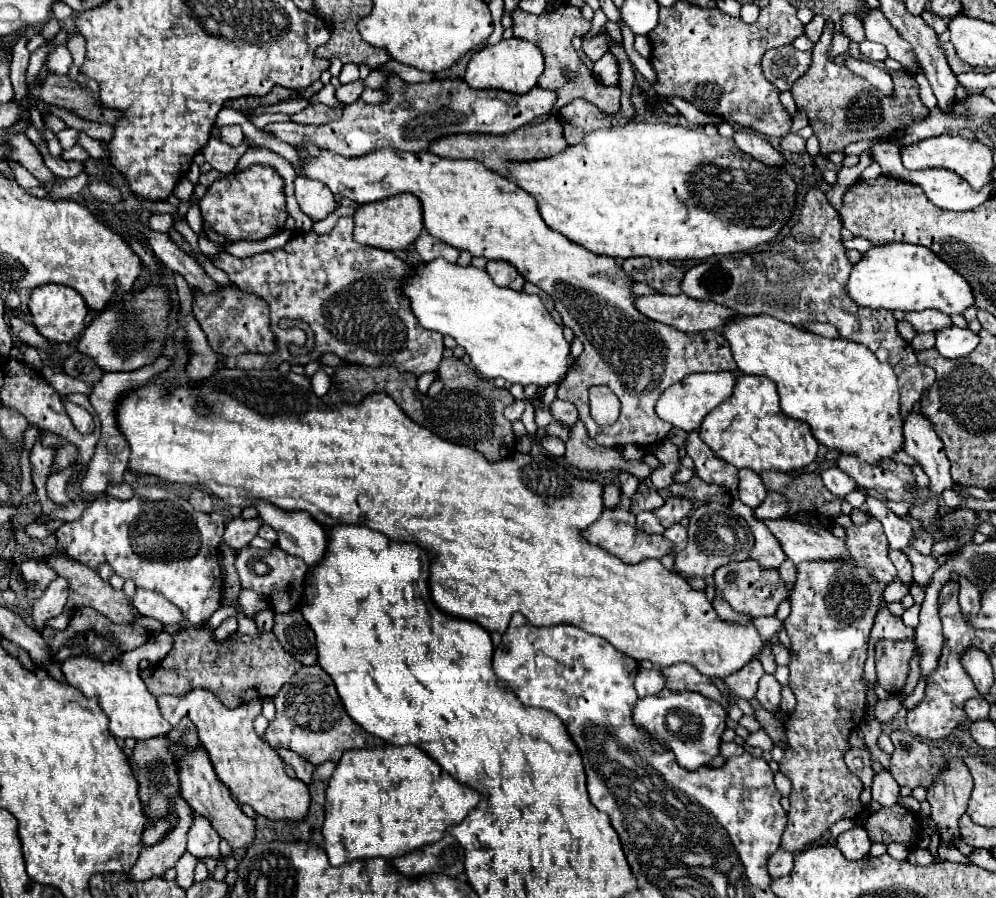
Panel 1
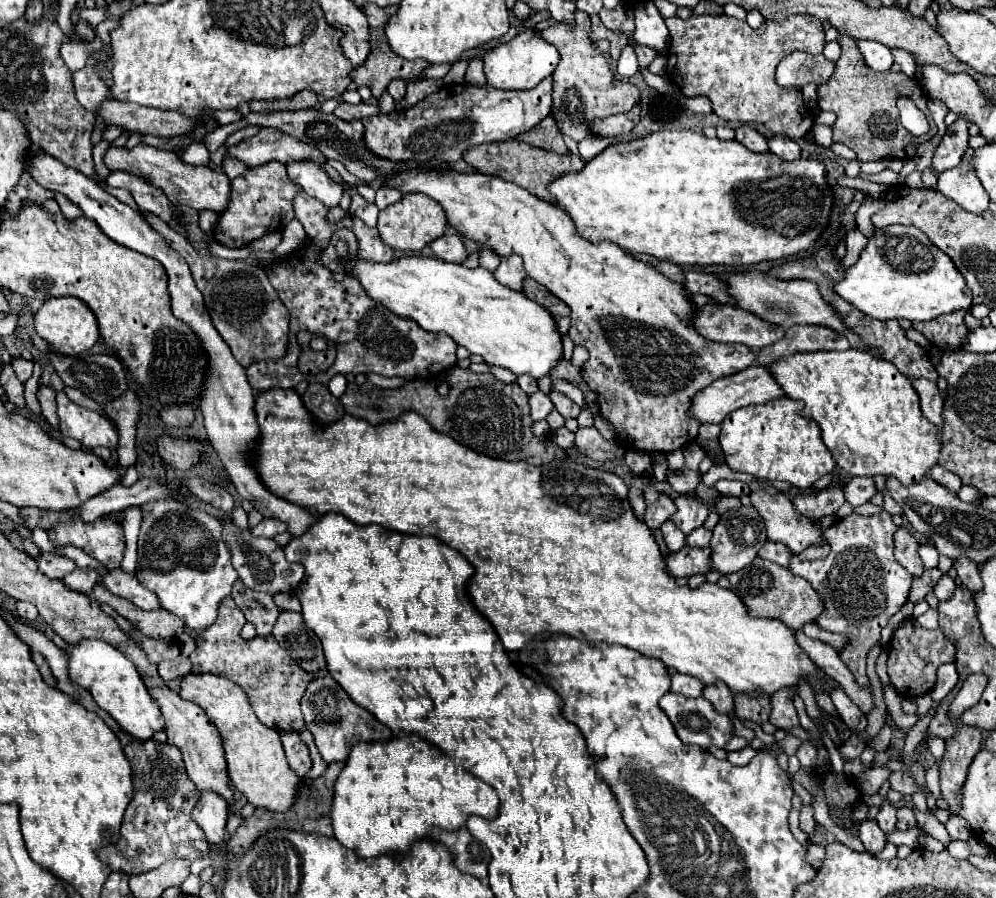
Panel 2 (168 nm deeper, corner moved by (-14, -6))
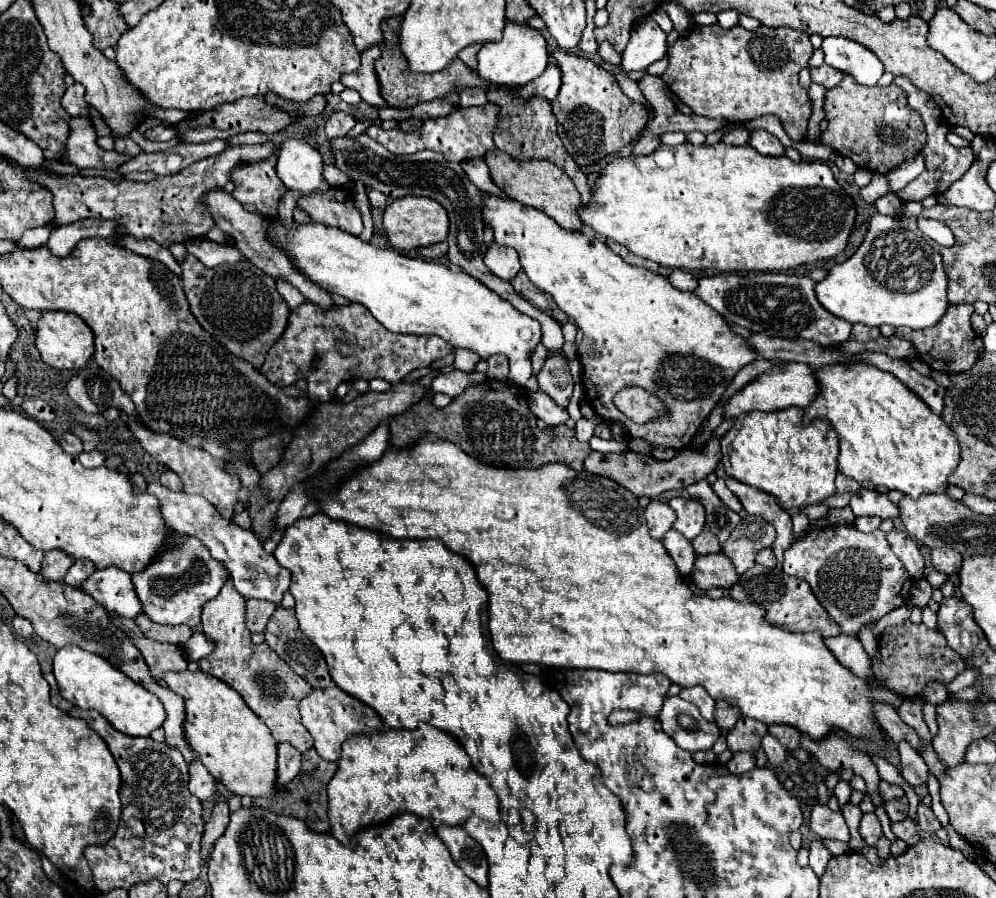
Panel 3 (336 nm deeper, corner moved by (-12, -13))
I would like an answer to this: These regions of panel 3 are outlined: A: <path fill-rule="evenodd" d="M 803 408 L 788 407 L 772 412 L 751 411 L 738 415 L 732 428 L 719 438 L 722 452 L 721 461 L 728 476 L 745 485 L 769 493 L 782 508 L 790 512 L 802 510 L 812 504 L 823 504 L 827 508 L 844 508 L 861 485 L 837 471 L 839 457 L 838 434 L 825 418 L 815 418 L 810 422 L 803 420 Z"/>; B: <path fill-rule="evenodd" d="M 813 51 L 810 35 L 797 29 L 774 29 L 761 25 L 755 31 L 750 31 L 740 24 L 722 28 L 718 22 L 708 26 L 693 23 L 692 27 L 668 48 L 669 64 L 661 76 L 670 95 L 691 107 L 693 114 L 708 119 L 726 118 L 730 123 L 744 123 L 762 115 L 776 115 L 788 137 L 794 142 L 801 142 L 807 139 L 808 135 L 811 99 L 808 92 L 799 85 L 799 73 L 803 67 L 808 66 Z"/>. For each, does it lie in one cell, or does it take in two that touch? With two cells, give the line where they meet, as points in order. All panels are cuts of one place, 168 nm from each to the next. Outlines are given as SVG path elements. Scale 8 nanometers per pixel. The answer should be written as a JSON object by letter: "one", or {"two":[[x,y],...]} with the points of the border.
{"A":{"two":[[838,473],[834,477],[835,491],[819,502]]},"B":"one"}

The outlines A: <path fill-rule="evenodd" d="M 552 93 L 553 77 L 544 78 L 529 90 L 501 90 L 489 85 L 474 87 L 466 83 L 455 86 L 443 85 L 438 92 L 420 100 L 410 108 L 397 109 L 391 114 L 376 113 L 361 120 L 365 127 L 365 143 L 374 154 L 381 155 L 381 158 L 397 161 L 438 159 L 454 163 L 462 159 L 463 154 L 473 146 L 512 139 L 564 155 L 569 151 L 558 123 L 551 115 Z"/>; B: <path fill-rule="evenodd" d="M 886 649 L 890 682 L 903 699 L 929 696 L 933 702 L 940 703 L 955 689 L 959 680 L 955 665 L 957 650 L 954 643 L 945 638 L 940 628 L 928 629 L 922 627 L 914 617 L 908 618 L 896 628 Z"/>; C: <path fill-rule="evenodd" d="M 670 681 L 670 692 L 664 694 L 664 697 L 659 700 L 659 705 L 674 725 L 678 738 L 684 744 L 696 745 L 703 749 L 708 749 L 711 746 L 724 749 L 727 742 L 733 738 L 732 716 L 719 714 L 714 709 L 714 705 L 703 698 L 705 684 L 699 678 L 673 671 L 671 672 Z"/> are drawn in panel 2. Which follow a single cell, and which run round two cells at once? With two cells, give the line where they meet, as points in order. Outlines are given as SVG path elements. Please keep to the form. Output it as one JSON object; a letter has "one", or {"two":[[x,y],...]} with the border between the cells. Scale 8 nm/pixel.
{"A":{"two":[[550,115],[547,115],[531,128],[520,133],[516,138]]},"B":{"two":[[954,663],[942,663],[937,668],[936,680],[928,695]]},"C":{"two":[[670,692],[695,698],[702,697]]}}

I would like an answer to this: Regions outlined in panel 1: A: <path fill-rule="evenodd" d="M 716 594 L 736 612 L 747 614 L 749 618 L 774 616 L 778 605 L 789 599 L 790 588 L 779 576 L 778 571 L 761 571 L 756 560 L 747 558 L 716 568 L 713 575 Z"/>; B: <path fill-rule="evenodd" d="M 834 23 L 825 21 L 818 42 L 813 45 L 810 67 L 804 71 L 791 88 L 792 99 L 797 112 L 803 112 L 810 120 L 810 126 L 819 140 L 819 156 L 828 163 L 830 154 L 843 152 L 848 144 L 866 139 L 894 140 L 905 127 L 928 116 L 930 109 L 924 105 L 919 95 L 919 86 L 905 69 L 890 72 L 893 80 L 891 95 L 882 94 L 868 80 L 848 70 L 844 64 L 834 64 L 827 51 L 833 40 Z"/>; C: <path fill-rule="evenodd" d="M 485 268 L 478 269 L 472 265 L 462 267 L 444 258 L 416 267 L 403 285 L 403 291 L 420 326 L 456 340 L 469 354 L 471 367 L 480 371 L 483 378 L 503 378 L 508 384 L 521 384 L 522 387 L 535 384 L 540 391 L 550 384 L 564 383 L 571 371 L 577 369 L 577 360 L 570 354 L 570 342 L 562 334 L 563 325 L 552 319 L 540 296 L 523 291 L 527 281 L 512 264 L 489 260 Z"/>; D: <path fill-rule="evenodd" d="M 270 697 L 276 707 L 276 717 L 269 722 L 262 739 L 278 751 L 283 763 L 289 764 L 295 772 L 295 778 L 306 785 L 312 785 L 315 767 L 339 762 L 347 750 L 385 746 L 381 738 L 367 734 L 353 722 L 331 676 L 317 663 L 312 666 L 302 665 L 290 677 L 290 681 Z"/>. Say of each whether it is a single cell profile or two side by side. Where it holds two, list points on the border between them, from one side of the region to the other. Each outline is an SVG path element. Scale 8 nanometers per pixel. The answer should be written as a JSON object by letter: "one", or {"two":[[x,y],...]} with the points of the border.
{"A":"one","B":"one","C":{"two":[[485,269],[496,285],[522,291]]},"D":{"two":[[276,749],[284,747],[294,751],[315,766]]}}

